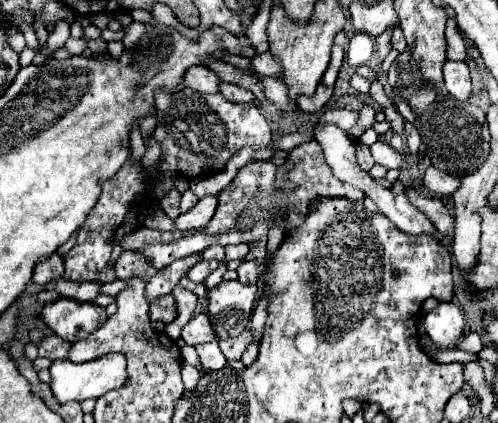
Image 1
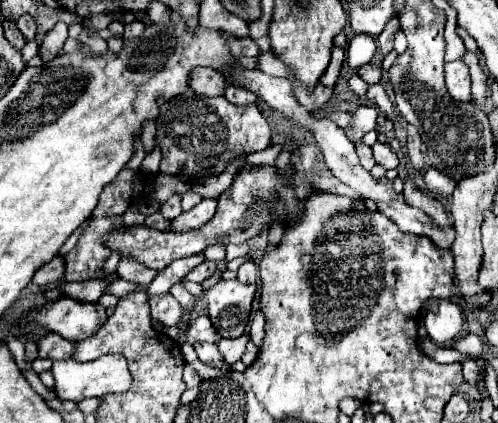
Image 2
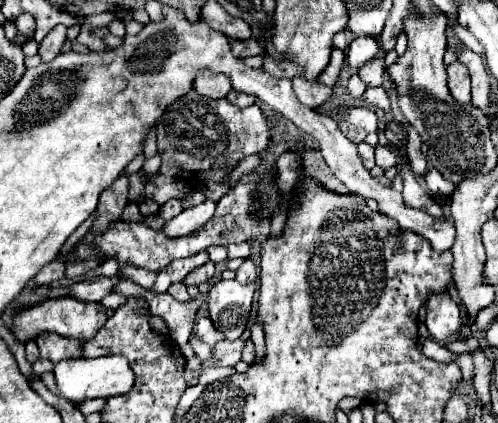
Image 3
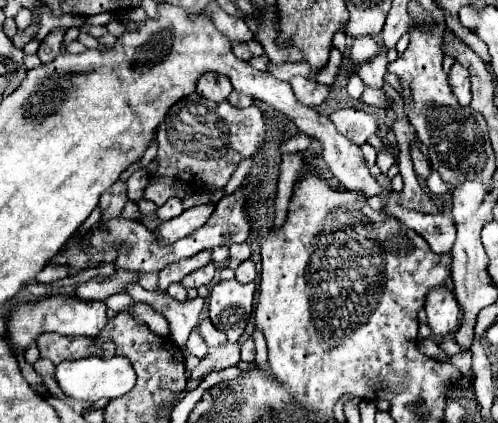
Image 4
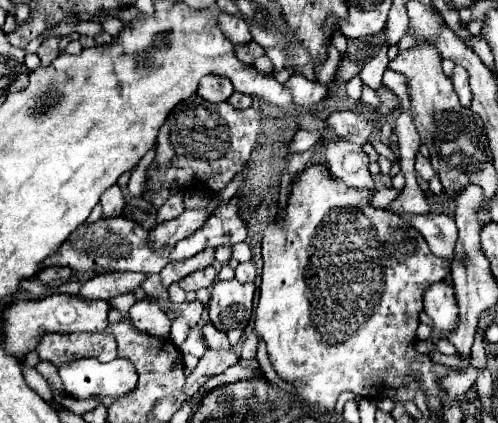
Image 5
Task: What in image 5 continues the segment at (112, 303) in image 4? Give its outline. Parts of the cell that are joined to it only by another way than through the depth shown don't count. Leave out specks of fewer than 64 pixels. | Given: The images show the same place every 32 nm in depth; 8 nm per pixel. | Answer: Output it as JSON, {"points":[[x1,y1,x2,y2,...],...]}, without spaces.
{"points":[[118,296,116,300,110,300,110,304,112,304,112,308,116,308,120,312,128,312,130,306,136,304,136,298,134,296]]}

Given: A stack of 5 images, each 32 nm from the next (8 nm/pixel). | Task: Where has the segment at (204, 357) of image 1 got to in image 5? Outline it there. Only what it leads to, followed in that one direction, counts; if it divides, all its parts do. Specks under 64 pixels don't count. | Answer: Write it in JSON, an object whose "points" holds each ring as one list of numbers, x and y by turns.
{"points":[[198,324,190,328,190,332,188,332,188,338,186,338,186,340,184,340,184,344,180,344,178,348,180,348,180,352,184,352,184,354,194,354,196,358,204,356,204,352,206,352,206,346,204,346,202,330,200,330,200,326,198,326]]}

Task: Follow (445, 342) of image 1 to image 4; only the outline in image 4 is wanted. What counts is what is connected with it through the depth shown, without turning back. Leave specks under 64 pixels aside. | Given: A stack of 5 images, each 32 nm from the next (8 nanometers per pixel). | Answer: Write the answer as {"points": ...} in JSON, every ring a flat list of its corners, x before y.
{"points":[[436,286,426,294,424,310,428,314,430,328,434,336,442,338,450,332,456,332,460,326,460,308,456,304,456,298,448,286]]}

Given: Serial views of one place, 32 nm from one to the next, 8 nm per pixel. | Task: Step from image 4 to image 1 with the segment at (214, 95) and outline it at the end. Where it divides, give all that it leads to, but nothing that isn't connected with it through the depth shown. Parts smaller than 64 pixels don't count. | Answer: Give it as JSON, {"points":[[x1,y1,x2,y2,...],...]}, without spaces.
{"points":[[192,66,186,76,184,82,188,88,196,90,196,92,206,92,206,94,216,94,220,92,220,76,206,66]]}

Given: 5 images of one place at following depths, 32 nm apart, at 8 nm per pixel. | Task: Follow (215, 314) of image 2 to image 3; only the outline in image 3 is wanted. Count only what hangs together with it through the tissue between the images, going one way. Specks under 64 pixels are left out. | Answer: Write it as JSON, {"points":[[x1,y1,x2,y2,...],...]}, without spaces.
{"points":[[220,280,210,288,206,296,210,320,228,340,242,336,250,318,254,290,254,284,240,284,238,280]]}

